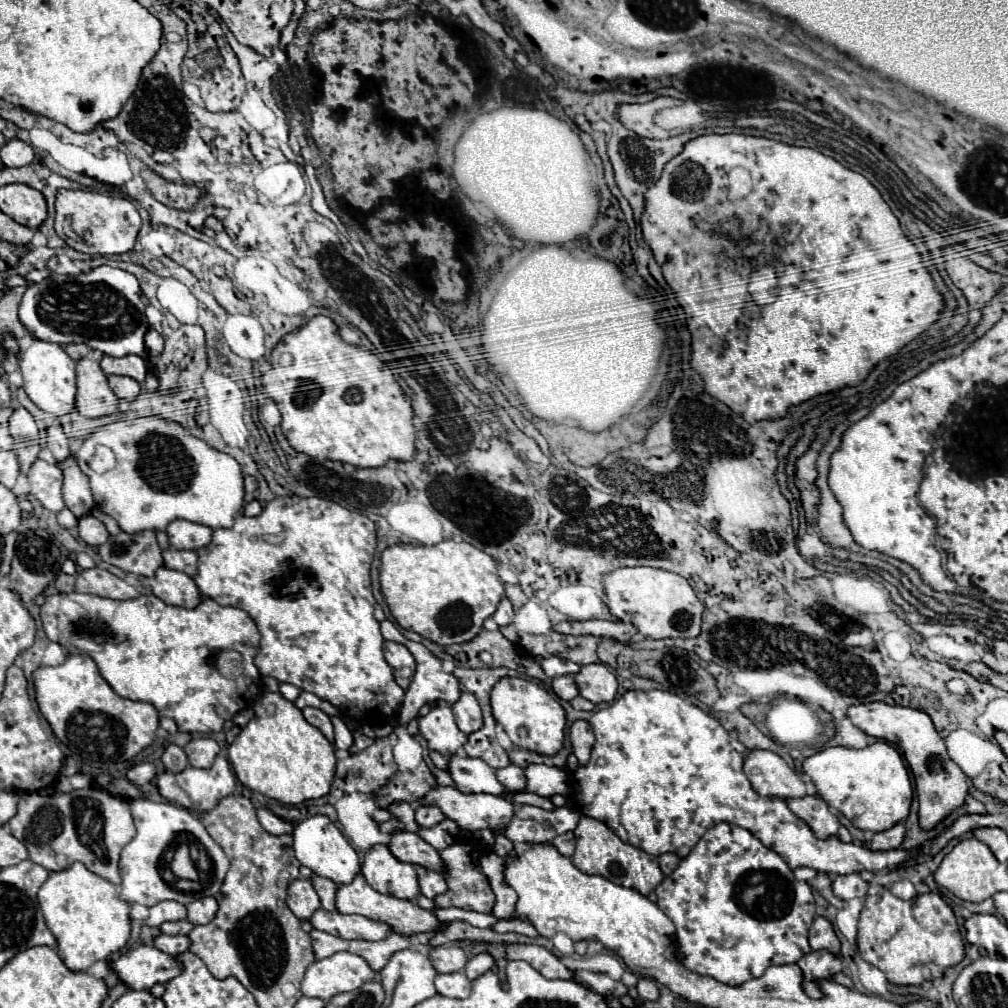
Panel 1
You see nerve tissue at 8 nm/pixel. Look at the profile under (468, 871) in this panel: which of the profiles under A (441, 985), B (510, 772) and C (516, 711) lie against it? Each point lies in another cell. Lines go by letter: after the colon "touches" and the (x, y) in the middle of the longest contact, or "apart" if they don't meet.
A: apart
B: apart
C: apart

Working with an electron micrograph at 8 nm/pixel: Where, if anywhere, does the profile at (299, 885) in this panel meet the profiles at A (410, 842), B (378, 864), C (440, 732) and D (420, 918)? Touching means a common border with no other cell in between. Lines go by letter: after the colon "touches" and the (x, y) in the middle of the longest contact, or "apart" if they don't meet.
A: apart
B: apart
C: apart
D: apart

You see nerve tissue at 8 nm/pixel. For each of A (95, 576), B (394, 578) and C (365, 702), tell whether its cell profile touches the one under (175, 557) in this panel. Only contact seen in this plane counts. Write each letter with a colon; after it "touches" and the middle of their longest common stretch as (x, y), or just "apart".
A: apart
B: apart
C: touches (196, 564)

